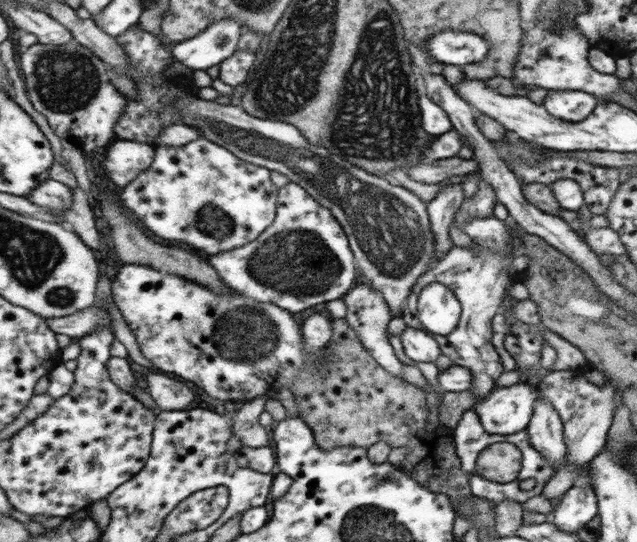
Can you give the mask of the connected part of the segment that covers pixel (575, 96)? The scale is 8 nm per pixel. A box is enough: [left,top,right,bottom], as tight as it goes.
[543,90,599,123]

